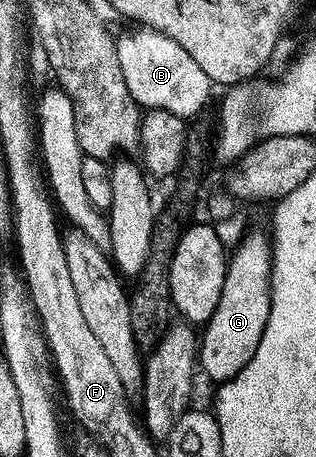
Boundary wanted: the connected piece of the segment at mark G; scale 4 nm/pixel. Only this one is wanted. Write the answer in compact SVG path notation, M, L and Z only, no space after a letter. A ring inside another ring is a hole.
M246 235L228 257L226 280L219 296L218 305L210 320L203 325L199 336L199 368L216 382L234 380L251 362L255 350L259 350L259 338L267 326L271 310L271 273L273 253L268 239Z

